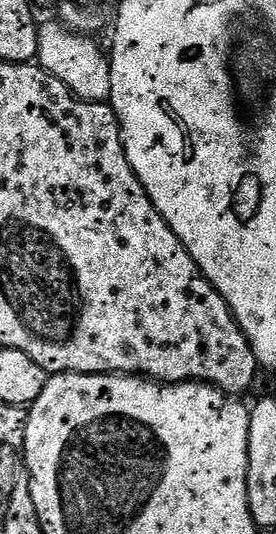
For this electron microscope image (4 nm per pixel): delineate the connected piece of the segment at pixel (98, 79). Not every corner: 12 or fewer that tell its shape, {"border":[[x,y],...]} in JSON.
{"border":[[57,20],[38,27],[37,65],[80,100],[106,102],[105,49]]}

